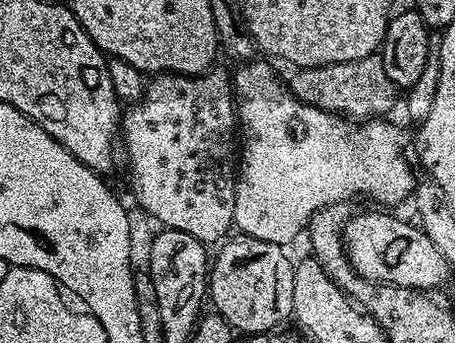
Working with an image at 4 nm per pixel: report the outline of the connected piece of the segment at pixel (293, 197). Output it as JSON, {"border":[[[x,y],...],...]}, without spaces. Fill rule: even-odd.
{"border":[[[251,59],[249,62],[241,65],[242,69],[232,76],[234,86],[234,99],[236,101],[236,120],[240,125],[240,136],[246,139],[246,145],[240,148],[240,167],[236,172],[236,183],[234,186],[234,228],[243,236],[251,236],[252,238],[260,238],[264,242],[272,242],[273,244],[289,245],[289,240],[294,240],[302,232],[302,227],[313,218],[317,217],[325,204],[338,204],[341,200],[350,200],[354,195],[371,196],[378,206],[394,206],[390,204],[398,204],[402,199],[409,197],[413,193],[416,185],[416,177],[410,169],[408,161],[402,157],[402,148],[398,145],[398,132],[389,124],[386,118],[369,118],[363,119],[361,122],[355,122],[353,119],[347,118],[345,115],[339,115],[336,112],[327,112],[324,109],[317,108],[314,105],[306,104],[300,101],[294,95],[291,95],[289,87],[284,86],[284,80],[274,73],[274,68],[265,59]]]}

